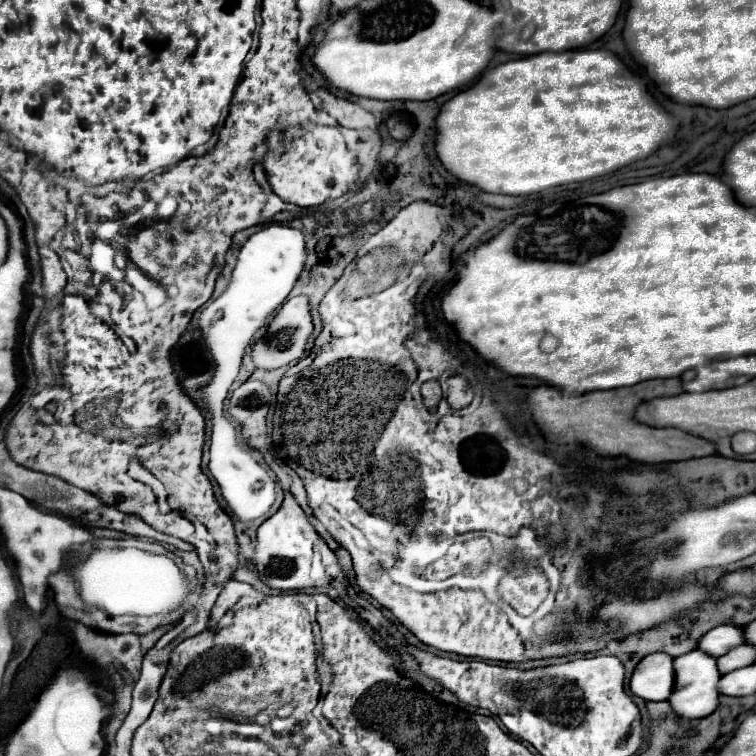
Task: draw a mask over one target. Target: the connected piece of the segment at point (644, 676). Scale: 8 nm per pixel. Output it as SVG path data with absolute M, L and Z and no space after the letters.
M657 652L637 664L629 688L643 700L667 700L673 692L673 676L673 658Z

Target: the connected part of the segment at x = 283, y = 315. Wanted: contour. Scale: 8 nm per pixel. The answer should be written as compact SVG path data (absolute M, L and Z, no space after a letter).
M305 296L285 300L285 304L281 304L279 312L275 314L275 318L269 322L265 336L259 338L251 348L251 360L255 368L275 370L303 358L311 330L313 330L313 324L311 324L311 314L309 314L309 300Z

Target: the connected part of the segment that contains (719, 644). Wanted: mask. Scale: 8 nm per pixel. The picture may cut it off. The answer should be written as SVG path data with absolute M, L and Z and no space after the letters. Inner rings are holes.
M723 624L723 626L717 626L711 632L707 632L701 638L701 644L697 644L697 650L709 652L709 656L719 658L725 652L729 652L731 648L737 648L739 644L743 644L741 628L737 628L733 624Z

